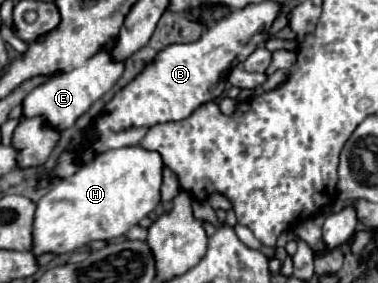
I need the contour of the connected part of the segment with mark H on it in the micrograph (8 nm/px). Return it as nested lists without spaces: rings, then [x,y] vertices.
[[[127,146],[119,150],[107,150],[87,162],[79,172],[55,184],[39,202],[35,210],[35,224],[33,224],[33,242],[31,252],[35,258],[41,254],[67,254],[73,252],[93,240],[113,240],[123,236],[131,226],[139,224],[149,212],[159,204],[159,188],[161,188],[161,170],[163,160],[157,152],[145,150],[141,146]]]

